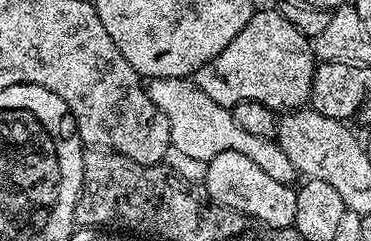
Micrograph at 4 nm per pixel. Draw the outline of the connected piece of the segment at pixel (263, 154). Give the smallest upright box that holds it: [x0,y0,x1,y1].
[146,78,297,185]

